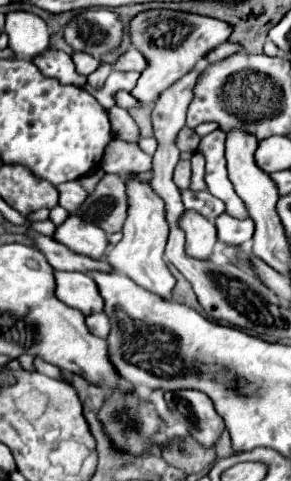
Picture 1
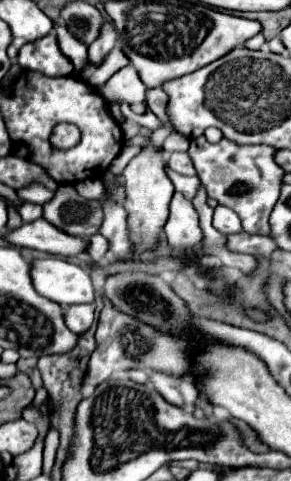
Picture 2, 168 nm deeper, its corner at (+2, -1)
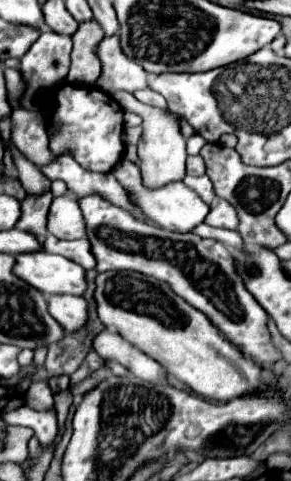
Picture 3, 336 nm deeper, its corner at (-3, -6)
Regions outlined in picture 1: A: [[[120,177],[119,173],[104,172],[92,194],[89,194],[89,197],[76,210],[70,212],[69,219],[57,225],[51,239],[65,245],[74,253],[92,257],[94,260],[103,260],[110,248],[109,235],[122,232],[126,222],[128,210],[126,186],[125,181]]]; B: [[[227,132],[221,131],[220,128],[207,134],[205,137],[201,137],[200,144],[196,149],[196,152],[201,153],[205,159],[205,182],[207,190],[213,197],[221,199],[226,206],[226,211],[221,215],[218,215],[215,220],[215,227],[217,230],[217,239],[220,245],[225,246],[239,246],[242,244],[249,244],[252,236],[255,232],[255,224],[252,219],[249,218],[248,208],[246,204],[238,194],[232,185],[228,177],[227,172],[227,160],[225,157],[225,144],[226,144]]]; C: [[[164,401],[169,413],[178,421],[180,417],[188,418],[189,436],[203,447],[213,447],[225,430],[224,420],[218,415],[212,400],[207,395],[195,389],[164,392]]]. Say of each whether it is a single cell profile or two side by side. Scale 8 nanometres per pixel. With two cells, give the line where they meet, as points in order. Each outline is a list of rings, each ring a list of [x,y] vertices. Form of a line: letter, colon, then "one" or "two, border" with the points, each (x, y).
A: two, border (69, 216), (76, 215), (89, 223), (96, 224), (108, 235)
B: two, border (224, 212), (228, 212), (237, 218), (248, 218)
C: one

